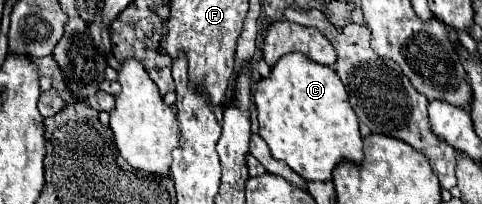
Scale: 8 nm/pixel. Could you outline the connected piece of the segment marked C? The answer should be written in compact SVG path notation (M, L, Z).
M294 52L294 54L282 56L274 64L270 76L262 78L256 84L254 104L256 104L256 110L258 110L258 122L260 122L258 134L270 146L272 156L276 160L286 162L306 182L310 182L310 180L328 182L330 174L332 174L332 170L336 168L338 162L342 162L342 160L362 162L364 160L362 136L360 136L360 130L358 130L358 118L354 116L354 110L348 104L344 84L338 80L338 74L332 68L328 68L324 64L316 64L306 54L302 56L302 52Z

